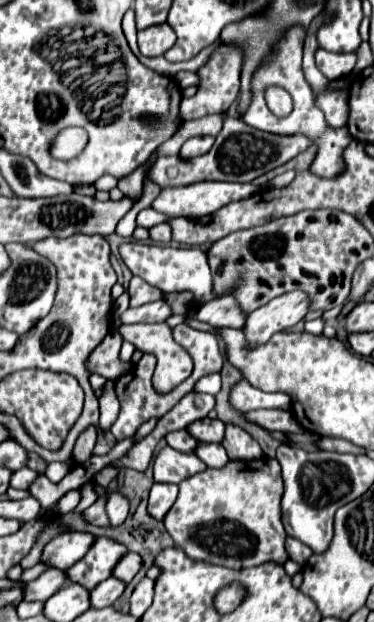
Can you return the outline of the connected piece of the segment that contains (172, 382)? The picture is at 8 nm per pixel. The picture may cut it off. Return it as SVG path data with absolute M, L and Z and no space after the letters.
M122 324L118 332L138 350L152 352L158 358L158 366L152 378L156 392L170 392L170 388L176 388L184 376L190 376L190 356L174 342L166 324Z

